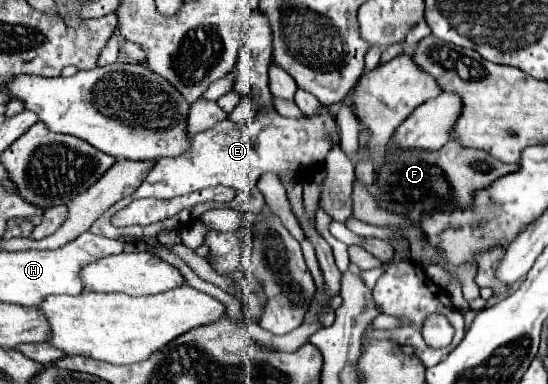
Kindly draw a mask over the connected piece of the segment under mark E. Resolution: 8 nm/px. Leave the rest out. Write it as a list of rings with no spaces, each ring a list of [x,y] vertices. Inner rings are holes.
[[[323,108],[321,114],[315,118],[301,118],[301,120],[289,120],[289,118],[279,116],[277,112],[259,114],[259,116],[255,114],[253,122],[247,126],[241,126],[241,128],[243,130],[239,130],[239,126],[233,126],[231,120],[225,120],[225,122],[219,122],[211,130],[205,130],[205,132],[193,136],[191,148],[187,150],[187,154],[181,154],[177,158],[161,158],[157,162],[157,166],[149,170],[147,178],[135,190],[135,194],[115,202],[97,222],[93,222],[89,232],[105,236],[105,238],[133,236],[133,228],[119,230],[115,226],[111,226],[111,222],[109,222],[113,212],[125,208],[131,200],[145,198],[145,196],[155,196],[155,198],[165,200],[165,198],[183,196],[183,194],[189,194],[195,190],[203,190],[209,186],[221,186],[221,184],[225,184],[237,192],[235,198],[227,204],[227,208],[239,210],[241,214],[247,214],[247,212],[257,214],[265,204],[263,194],[257,188],[257,180],[263,172],[281,174],[291,168],[293,170],[297,170],[297,168],[311,170],[315,164],[325,160],[325,156],[333,148],[335,136],[337,136],[335,120],[329,114],[329,108]]]

